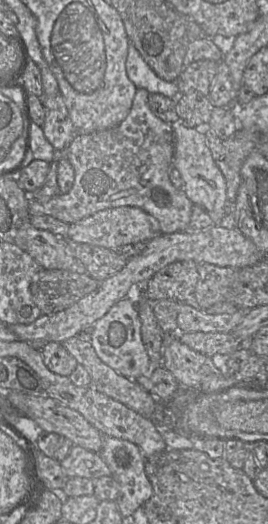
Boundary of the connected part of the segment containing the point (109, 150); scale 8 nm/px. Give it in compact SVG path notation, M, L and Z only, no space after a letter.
M136 90L131 109L126 118L117 126L87 134L76 134L65 150L65 158L74 168L74 183L66 194L59 194L47 202L39 202L29 196L31 215L48 215L62 222L73 224L101 210L132 206L144 210L160 224L163 234L175 233L187 229L193 203L182 189L177 189L169 179L174 146L172 125L155 116L148 106L149 92Z

